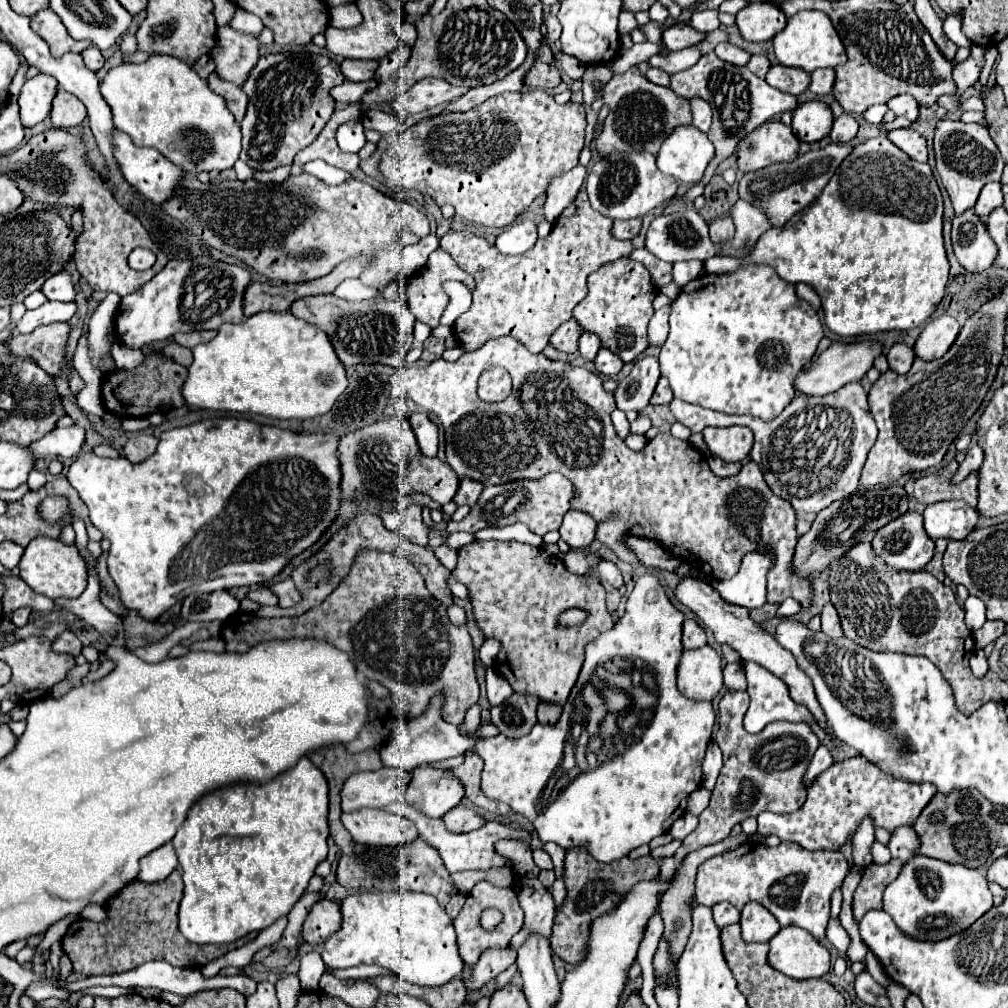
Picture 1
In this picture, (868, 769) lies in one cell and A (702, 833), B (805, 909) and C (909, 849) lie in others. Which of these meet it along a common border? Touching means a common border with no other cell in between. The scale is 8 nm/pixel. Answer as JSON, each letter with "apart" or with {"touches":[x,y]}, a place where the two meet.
{"A":{"touches":[785,812]},"B":{"touches":[807,848]},"C":{"touches":[900,827]}}

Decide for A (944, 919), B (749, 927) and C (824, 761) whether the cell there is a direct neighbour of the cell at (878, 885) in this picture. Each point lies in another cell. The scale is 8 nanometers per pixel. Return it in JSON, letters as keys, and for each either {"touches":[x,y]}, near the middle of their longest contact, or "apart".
{"A":{"touches":[889,883]},"B":"apart","C":"apart"}

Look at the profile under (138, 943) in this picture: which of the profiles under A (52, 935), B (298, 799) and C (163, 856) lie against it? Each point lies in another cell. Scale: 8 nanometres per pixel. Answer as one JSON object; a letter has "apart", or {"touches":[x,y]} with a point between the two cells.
{"A":{"touches":[68,927]},"B":{"touches":[177,912]},"C":{"touches":[156,881]}}

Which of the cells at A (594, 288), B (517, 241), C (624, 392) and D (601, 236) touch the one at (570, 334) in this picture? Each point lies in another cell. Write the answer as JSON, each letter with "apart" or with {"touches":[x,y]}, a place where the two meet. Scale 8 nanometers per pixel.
{"A":{"touches":[578,322]},"B":"apart","C":"apart","D":{"touches":[557,327]}}

